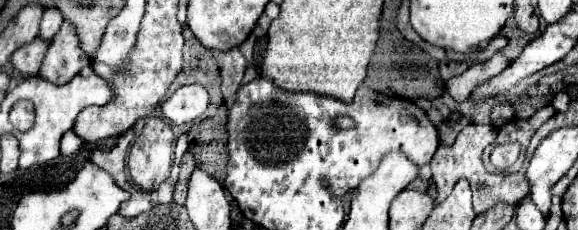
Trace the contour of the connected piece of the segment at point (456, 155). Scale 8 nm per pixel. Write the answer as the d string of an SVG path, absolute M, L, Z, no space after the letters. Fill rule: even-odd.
M470 124L466 126L456 142L452 146L444 146L440 144L432 162L430 162L430 168L432 168L432 180L438 188L438 198L436 202L440 204L454 188L454 184L460 180L460 178L466 178L470 182L470 188L472 188L472 194L474 194L474 212L476 214L482 214L490 208L494 208L498 202L506 202L510 206L516 206L524 196L530 194L530 186L528 186L528 180L524 176L524 170L520 172L514 172L514 174L490 174L484 164L482 164L482 152L488 144L492 144L498 136L498 130L494 126L478 126L478 124Z

